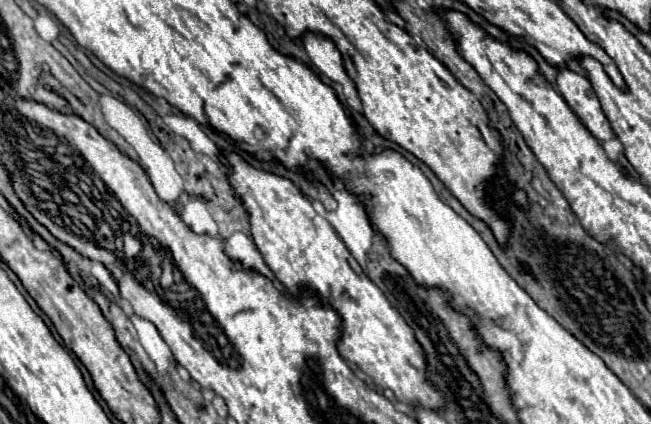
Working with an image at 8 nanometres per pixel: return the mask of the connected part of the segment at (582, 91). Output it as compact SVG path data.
M564 68L558 72L556 90L560 92L560 96L564 96L564 100L568 100L572 112L576 112L580 120L584 120L584 126L588 128L588 132L592 132L592 136L596 136L596 140L606 142L616 138L588 78Z

